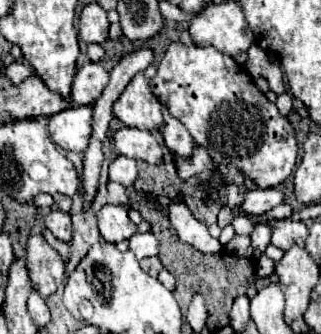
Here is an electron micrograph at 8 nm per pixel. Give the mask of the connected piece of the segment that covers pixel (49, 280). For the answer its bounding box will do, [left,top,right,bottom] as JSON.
[28,234,66,298]

